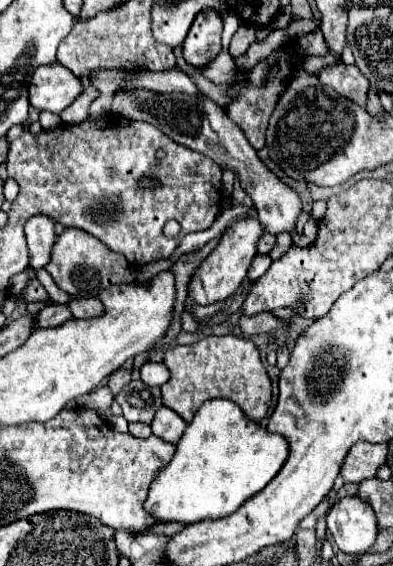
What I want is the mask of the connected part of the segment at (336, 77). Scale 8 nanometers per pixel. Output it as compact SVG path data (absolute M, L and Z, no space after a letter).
M334 65L320 73L318 77L324 85L334 87L346 99L366 107L366 91L368 79L358 71L356 65Z

